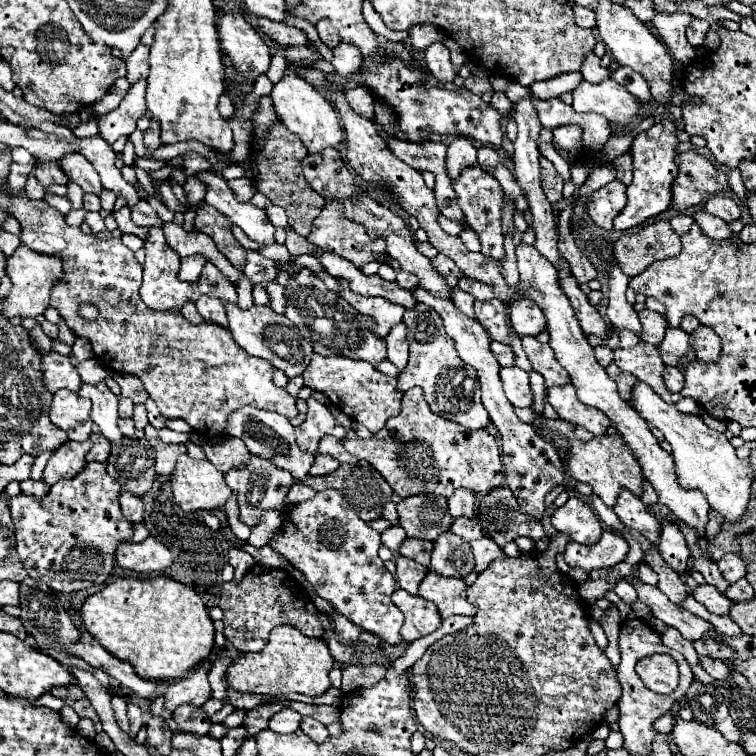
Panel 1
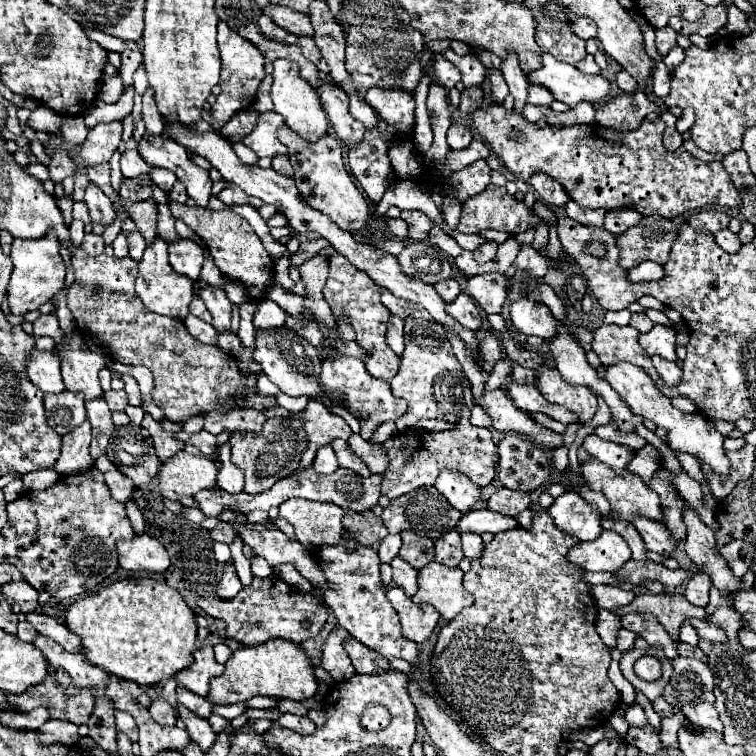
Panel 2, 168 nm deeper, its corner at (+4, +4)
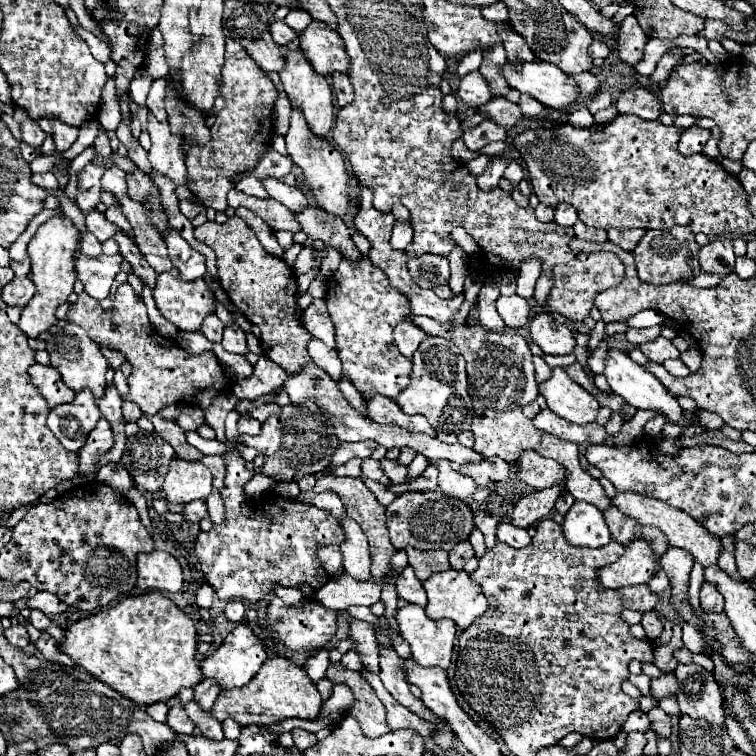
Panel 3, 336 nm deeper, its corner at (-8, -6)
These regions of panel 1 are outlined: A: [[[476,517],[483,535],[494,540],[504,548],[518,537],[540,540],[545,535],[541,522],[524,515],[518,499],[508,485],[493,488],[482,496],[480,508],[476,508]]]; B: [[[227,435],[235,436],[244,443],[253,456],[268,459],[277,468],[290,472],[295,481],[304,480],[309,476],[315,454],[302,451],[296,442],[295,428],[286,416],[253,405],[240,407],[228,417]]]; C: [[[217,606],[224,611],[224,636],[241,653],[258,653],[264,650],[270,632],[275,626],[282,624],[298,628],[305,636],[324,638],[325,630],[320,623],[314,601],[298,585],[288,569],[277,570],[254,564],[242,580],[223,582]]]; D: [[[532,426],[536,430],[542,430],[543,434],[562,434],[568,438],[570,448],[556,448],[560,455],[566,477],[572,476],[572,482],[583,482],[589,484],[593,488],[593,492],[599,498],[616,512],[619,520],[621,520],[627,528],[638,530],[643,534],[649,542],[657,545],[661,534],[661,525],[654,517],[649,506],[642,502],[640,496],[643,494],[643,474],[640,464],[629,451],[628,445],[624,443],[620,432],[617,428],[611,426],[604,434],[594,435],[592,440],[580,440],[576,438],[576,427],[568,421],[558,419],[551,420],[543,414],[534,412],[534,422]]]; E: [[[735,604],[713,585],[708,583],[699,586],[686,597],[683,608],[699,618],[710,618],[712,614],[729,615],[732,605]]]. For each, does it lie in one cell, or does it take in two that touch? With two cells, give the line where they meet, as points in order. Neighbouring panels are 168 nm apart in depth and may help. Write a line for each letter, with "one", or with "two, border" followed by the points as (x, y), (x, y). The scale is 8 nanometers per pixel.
A: one
B: one
C: one
D: two, border (639, 497), (623, 487), (618, 492), (611, 507)
E: two, border (689, 594), (701, 603), (712, 613)

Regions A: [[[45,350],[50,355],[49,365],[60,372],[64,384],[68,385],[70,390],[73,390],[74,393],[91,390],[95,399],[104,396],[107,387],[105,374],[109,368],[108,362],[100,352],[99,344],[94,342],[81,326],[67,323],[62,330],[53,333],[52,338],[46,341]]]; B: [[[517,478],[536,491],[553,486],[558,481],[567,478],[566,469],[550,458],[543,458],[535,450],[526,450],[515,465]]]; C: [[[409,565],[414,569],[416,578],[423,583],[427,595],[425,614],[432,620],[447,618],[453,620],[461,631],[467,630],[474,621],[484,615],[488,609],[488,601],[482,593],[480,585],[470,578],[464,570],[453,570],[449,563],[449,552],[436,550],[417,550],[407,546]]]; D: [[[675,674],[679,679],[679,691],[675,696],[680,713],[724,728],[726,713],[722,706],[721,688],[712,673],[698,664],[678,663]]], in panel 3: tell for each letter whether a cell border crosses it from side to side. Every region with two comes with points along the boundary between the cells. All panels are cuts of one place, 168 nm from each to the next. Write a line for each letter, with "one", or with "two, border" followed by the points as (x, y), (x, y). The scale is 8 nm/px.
A: one
B: one
C: two, border (450, 569), (434, 572), (423, 583)
D: one

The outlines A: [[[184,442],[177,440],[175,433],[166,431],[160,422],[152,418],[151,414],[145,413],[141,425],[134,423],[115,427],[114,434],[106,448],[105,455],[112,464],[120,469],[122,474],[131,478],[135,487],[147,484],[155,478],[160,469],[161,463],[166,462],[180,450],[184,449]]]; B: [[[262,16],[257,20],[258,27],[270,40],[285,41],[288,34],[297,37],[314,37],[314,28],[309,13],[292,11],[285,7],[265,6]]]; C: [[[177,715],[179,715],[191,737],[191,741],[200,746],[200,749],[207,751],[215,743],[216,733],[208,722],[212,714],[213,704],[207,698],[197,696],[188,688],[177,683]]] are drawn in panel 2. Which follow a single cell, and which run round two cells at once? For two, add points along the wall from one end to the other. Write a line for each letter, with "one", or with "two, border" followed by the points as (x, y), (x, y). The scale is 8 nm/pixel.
A: two, border (141, 424), (151, 438), (152, 446), (160, 463)
B: two, border (263, 14), (273, 19), (289, 33)
C: two, border (177, 704), (180, 703), (207, 719)

